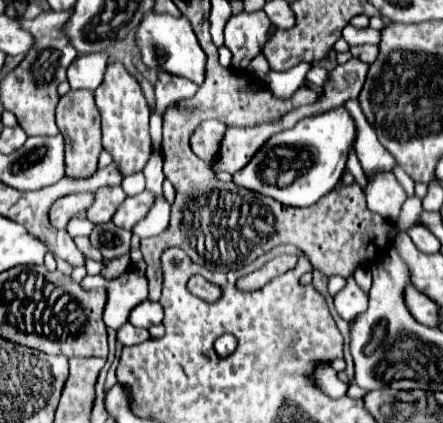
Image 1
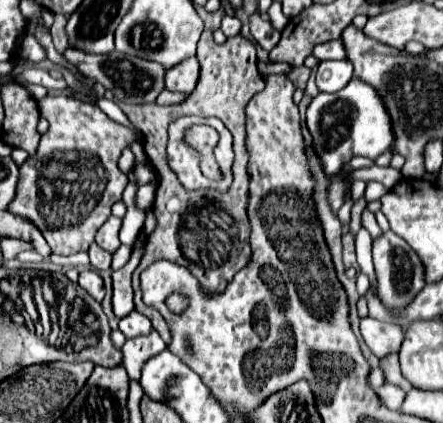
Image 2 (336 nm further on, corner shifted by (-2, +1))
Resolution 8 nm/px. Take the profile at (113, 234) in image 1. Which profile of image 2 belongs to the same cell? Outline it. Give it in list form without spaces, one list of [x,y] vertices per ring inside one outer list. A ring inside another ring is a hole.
[[[96,243],[90,245],[90,265],[94,269],[110,269],[110,261],[112,261],[112,253],[108,253],[106,249],[100,249]]]

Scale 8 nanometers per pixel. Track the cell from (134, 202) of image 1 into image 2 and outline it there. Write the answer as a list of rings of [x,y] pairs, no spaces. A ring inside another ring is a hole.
[[[112,215],[112,217],[98,229],[96,243],[98,243],[102,249],[114,253],[114,251],[120,247],[120,239],[118,239],[118,231],[120,231],[120,227],[122,227],[122,219]]]

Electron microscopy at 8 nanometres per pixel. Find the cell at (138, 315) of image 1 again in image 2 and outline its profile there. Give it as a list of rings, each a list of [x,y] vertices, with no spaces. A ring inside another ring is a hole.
[[[132,311],[130,315],[120,319],[120,331],[124,333],[126,339],[134,339],[134,337],[148,335],[152,331],[152,323],[146,315],[142,315],[138,311]]]

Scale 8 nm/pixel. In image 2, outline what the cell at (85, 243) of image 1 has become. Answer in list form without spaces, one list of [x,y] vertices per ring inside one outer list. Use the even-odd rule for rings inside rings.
[[[46,95],[40,103],[38,103],[38,109],[40,109],[40,115],[44,115],[48,119],[48,131],[42,135],[40,139],[40,145],[38,145],[38,151],[34,157],[28,157],[26,163],[22,165],[22,181],[18,183],[18,197],[12,201],[10,205],[10,213],[18,213],[20,217],[30,217],[30,221],[34,221],[34,225],[38,225],[38,229],[42,231],[42,235],[46,237],[50,249],[58,255],[72,255],[72,253],[78,253],[78,251],[88,251],[88,247],[94,243],[94,237],[96,237],[96,231],[102,227],[102,223],[110,217],[110,207],[112,203],[116,203],[118,199],[122,199],[122,191],[124,187],[128,185],[128,175],[124,175],[120,169],[118,169],[118,157],[120,153],[130,147],[134,141],[136,141],[136,133],[130,131],[128,127],[112,121],[98,105],[90,105],[90,103],[84,103],[84,101],[78,101],[74,97],[66,97],[66,95]]]

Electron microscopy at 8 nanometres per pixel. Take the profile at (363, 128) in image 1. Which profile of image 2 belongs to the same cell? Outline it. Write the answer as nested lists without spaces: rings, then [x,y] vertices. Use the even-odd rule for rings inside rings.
[[[368,181],[368,183],[366,183],[366,191],[364,191],[364,199],[366,199],[366,203],[370,203],[370,201],[380,199],[384,193],[388,193],[388,189],[386,189],[382,183]]]

